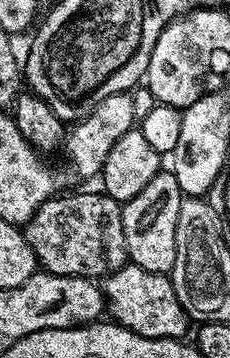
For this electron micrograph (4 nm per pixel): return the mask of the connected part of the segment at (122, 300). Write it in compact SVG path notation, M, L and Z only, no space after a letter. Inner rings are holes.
M127 262L104 277L103 291L108 315L113 315L110 317L121 327L143 338L176 340L184 337L184 332L191 327L189 315L179 306L179 298L175 298L173 281L166 274L151 274L151 270Z

